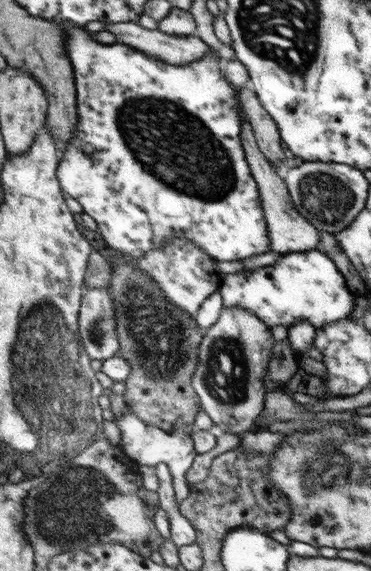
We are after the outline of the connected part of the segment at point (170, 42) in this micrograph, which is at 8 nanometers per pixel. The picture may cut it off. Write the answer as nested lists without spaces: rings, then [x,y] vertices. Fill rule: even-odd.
[[[137,22],[109,23],[107,28],[120,43],[156,56],[172,65],[187,65],[210,52],[210,47],[196,36],[174,36],[158,29],[146,29]]]

